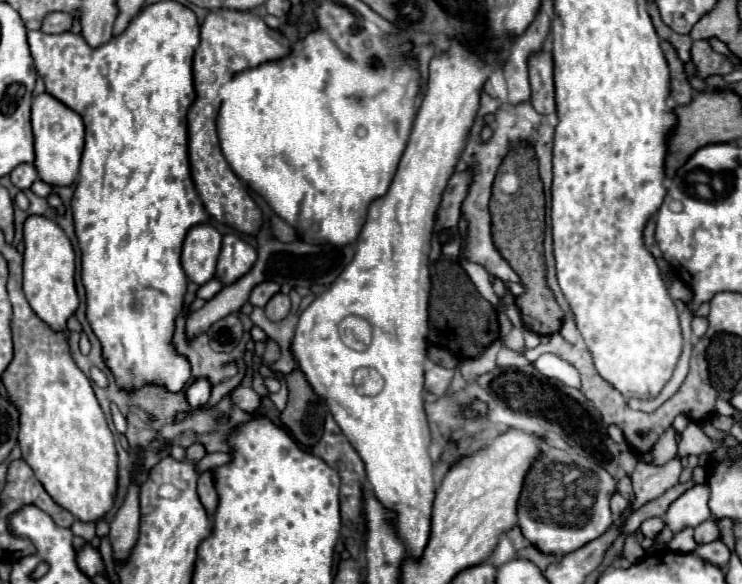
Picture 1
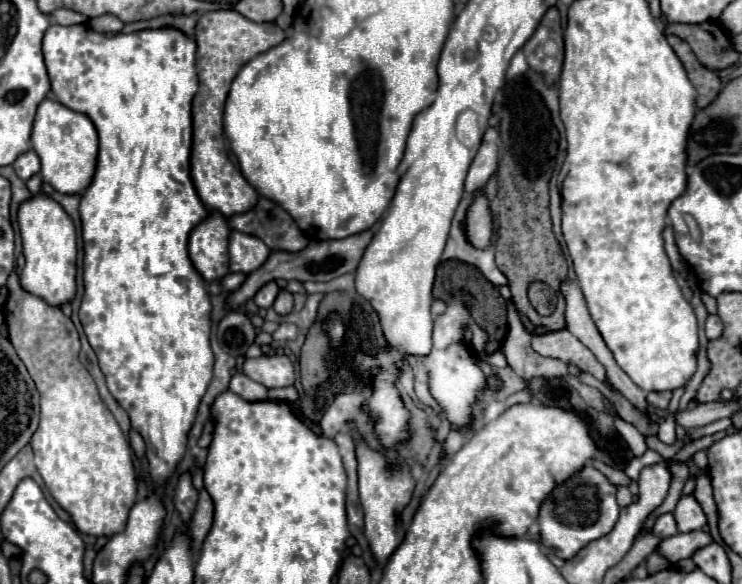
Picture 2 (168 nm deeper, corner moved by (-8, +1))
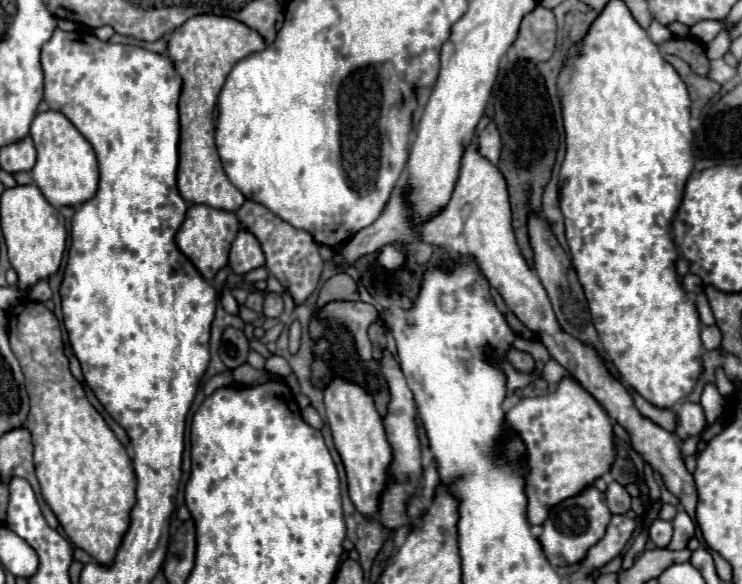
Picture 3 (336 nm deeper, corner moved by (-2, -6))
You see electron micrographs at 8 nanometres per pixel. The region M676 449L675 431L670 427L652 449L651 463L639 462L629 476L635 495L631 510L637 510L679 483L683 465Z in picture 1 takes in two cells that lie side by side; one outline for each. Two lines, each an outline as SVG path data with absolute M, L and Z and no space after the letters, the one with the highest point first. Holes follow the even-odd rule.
M672 427L666 430L666 433L661 436L657 444L651 451L651 463L654 466L663 466L670 459L675 458L677 449L677 441L675 440L675 431Z
M675 455L663 466L654 466L652 463L639 462L635 470L629 476L635 501L631 510L637 510L640 506L658 498L664 491L679 483L683 465L680 457Z

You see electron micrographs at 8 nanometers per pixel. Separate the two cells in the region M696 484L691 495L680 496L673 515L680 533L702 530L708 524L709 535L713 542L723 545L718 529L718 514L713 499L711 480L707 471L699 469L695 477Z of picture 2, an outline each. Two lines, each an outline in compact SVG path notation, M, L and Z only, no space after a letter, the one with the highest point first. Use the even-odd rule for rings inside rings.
M699 469L695 480L694 498L696 498L696 501L698 501L702 511L705 513L706 524L710 527L709 535L712 537L713 542L723 545L723 539L718 529L717 507L713 499L711 480L707 471Z
M694 494L680 496L673 515L680 533L702 530L706 524L706 516L702 511Z

